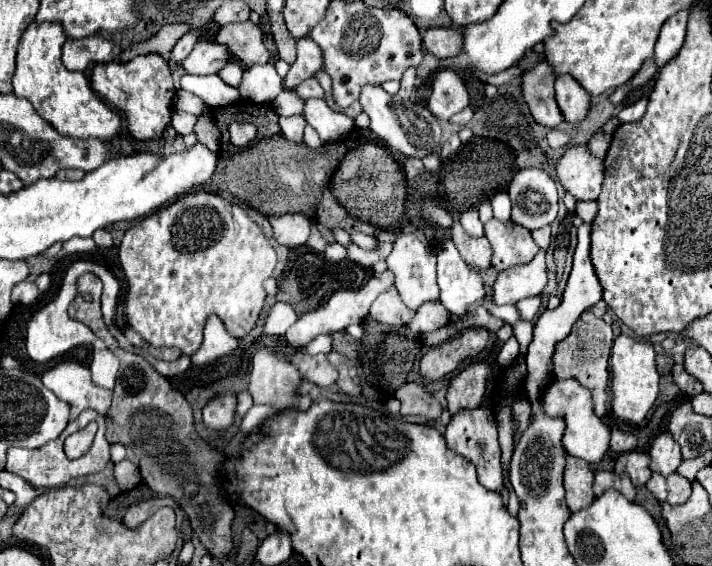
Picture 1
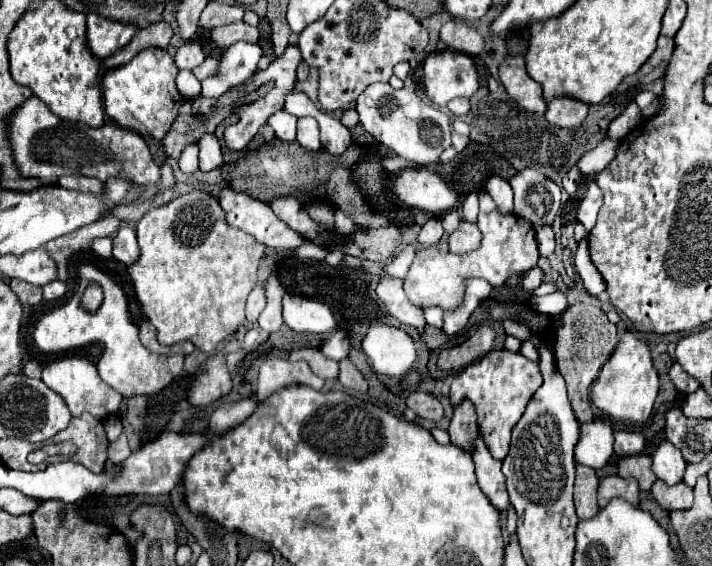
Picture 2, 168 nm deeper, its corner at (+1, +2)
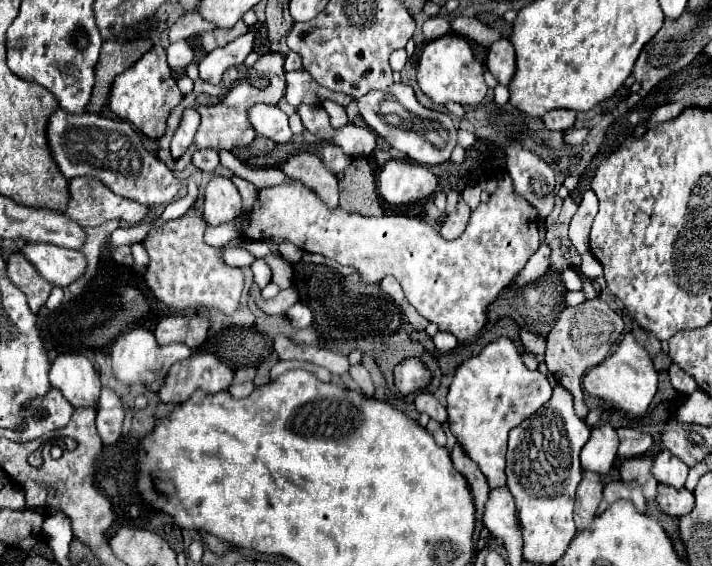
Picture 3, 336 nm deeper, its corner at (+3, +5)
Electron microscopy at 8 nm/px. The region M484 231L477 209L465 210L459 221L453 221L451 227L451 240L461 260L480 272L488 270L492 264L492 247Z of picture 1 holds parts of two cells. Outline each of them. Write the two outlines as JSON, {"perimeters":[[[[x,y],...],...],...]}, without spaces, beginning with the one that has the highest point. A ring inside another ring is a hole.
{"perimeters":[[[[477,209],[465,210],[459,217],[459,224],[461,224],[461,228],[473,238],[481,238],[482,236],[485,236],[484,225],[482,221],[480,221],[479,211],[477,211]]],[[[453,221],[451,227],[451,240],[454,242],[461,260],[469,267],[474,267],[480,272],[484,272],[492,264],[492,247],[485,236],[473,238],[469,236],[459,221]]]]}

